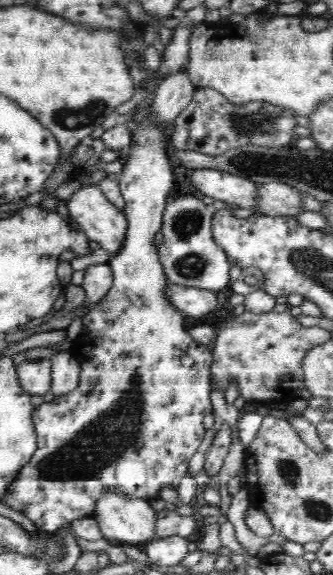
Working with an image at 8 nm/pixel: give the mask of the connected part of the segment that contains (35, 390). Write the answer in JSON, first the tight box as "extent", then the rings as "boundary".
{"extent":[17,358,52,395],"boundary":[[[52,358],[24,362],[17,368],[22,389],[31,395],[43,395],[52,389]]]}

